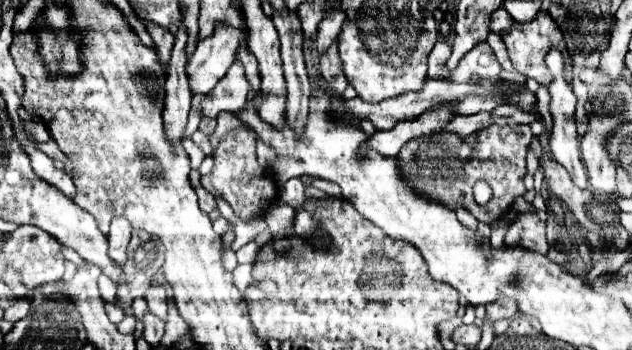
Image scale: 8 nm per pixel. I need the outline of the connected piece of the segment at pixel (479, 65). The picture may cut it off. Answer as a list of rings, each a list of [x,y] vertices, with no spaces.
[[[488,42],[476,44],[458,64],[458,68],[452,72],[450,82],[470,82],[472,74],[478,76],[488,76],[488,78],[500,78],[502,66],[490,48]]]

